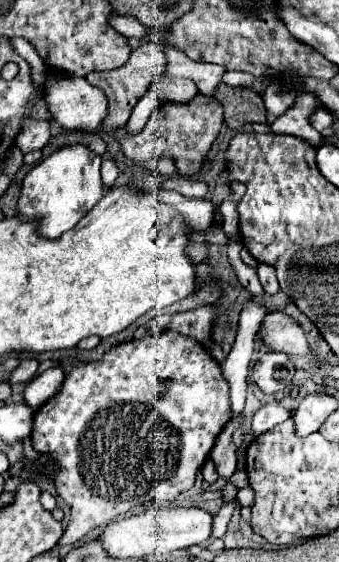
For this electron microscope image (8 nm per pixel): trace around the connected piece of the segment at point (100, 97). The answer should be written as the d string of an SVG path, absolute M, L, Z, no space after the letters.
M49 77L45 83L45 103L49 107L51 121L65 131L99 131L107 115L105 93L87 83L85 77Z

